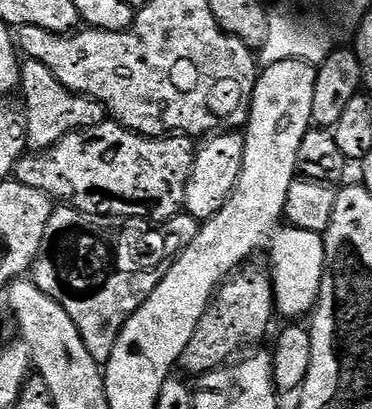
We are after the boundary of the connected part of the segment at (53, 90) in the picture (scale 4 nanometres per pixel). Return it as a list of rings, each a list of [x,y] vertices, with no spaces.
[[[28,60],[20,68],[19,93],[22,95],[24,104],[24,127],[28,133],[28,150],[32,152],[43,152],[52,146],[57,146],[66,135],[74,134],[77,130],[83,130],[86,126],[96,126],[105,121],[106,111],[101,102],[95,102],[93,98],[85,98],[83,94],[75,94],[65,88],[62,83],[56,79],[54,72],[46,68],[46,64]]]

